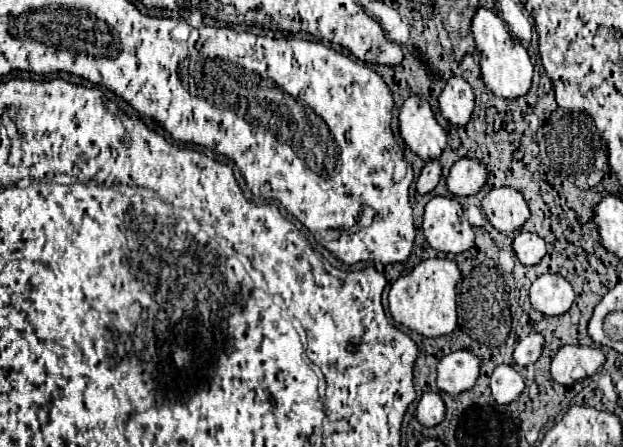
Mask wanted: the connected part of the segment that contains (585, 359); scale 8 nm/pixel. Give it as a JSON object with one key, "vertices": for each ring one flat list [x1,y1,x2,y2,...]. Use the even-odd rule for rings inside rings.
{"vertices":[[562,346,552,358,550,376,562,386,572,386,578,380,592,376,604,364,604,360,606,356,600,348]]}

